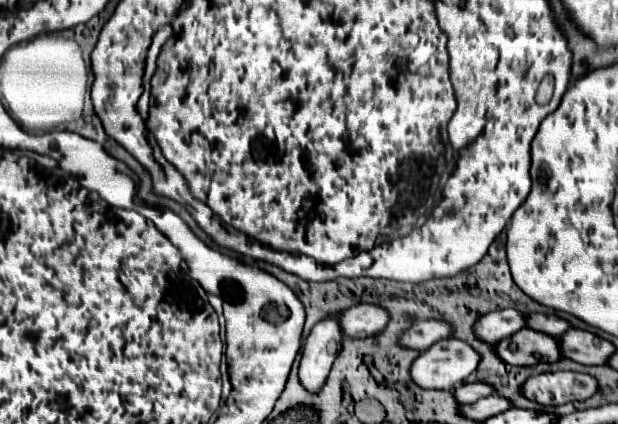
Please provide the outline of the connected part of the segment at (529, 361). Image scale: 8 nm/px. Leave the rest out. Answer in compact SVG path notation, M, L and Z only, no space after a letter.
M521 329L513 337L507 337L495 345L497 357L501 361L509 361L509 365L517 367L529 367L535 365L535 353L541 355L541 361L555 363L561 359L559 353L559 341L555 337L549 337L545 333L533 331L533 329Z

